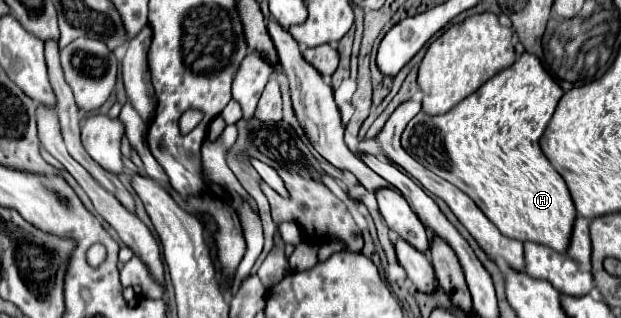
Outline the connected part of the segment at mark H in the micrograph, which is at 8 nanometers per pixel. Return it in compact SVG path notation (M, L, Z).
M523 52L509 68L497 72L493 78L489 78L489 82L485 82L477 92L467 96L447 114L427 116L425 112L419 112L407 124L401 146L419 164L463 190L505 236L521 242L529 240L545 244L557 252L565 252L575 220L575 206L563 178L553 170L539 148L539 138L561 96L561 86L539 58Z

